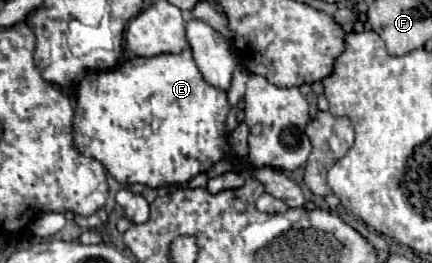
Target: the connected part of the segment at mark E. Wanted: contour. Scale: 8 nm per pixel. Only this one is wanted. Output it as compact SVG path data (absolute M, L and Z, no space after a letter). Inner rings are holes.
M190 48L180 54L162 54L154 58L124 60L116 70L90 72L78 86L78 104L74 116L74 142L78 150L96 158L122 184L146 184L162 188L172 184L186 184L200 172L208 172L214 162L222 160L228 142L224 136L224 122L228 116L226 94L204 82L198 72Z

